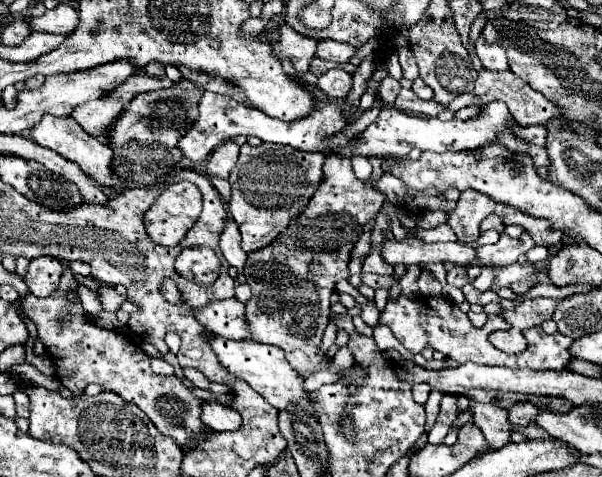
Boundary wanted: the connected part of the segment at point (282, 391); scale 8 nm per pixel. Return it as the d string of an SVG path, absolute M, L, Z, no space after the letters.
M209 334L207 342L213 348L213 352L217 354L219 362L223 364L223 368L227 372L231 372L235 378L245 380L271 406L275 406L277 410L287 410L289 402L295 402L303 410L307 410L309 414L315 416L313 404L309 400L309 392L303 390L303 378L289 366L289 362L285 360L281 348L269 346L269 344L259 344L255 340L227 340L227 338L215 336L215 334Z

